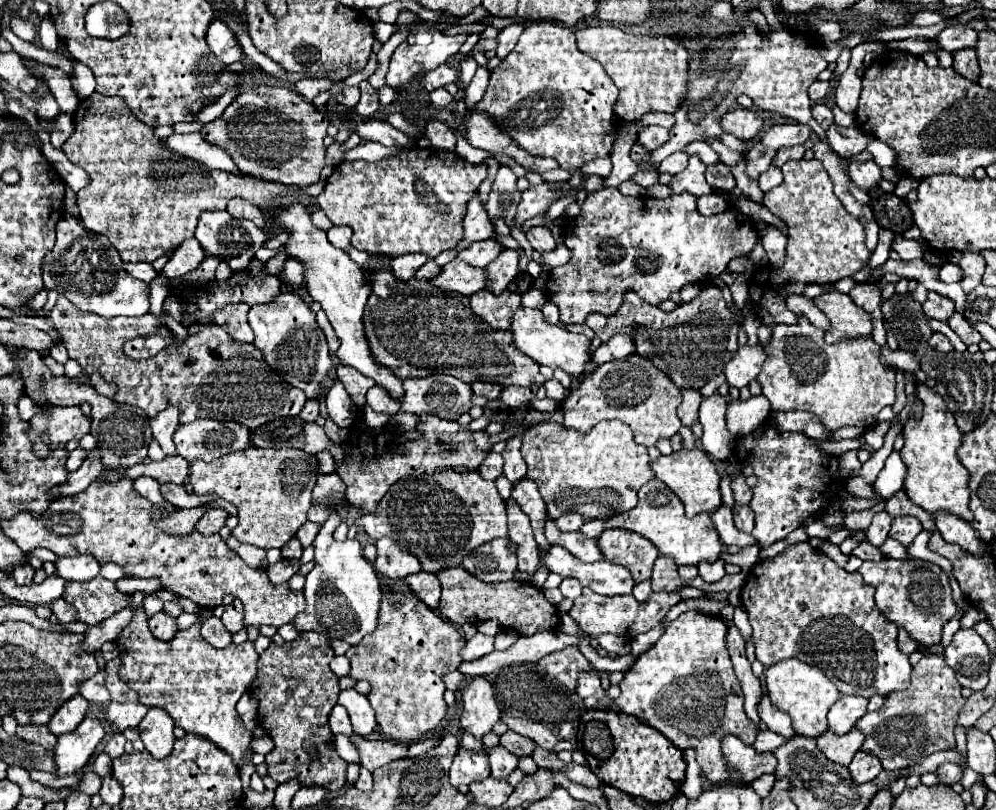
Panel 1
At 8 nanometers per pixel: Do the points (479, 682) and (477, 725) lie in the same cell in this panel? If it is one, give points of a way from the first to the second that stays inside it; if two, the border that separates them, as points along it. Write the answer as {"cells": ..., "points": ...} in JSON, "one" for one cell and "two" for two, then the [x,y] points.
{"cells":"one","points":[[480,724]]}

